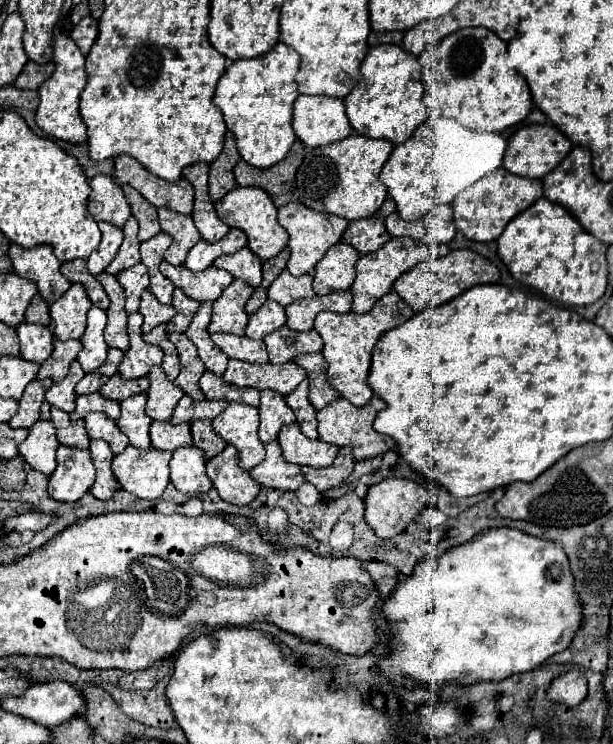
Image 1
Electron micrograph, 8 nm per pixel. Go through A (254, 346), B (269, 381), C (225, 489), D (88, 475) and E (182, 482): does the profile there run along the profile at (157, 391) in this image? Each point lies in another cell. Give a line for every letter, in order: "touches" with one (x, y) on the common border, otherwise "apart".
A: apart
B: apart
C: apart
D: apart
E: apart

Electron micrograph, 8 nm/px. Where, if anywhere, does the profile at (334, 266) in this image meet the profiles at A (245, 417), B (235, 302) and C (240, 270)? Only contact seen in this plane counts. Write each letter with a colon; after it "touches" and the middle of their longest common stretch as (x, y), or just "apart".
A: apart
B: apart
C: apart

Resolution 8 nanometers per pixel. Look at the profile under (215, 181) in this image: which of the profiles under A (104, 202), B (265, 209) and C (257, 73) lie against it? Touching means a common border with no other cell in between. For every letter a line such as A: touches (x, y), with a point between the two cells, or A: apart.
A: apart
B: touches (225, 194)
C: touches (235, 142)

